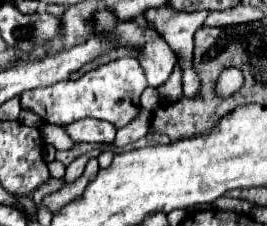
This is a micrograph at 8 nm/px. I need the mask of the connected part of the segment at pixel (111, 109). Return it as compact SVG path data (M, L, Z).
M118 58L104 66L86 72L80 80L66 80L62 84L52 84L50 88L36 88L34 92L24 92L20 96L20 108L30 110L42 118L42 122L66 126L76 120L96 116L108 120L116 128L130 124L140 114L140 94L146 90L148 82L144 70L136 58Z

